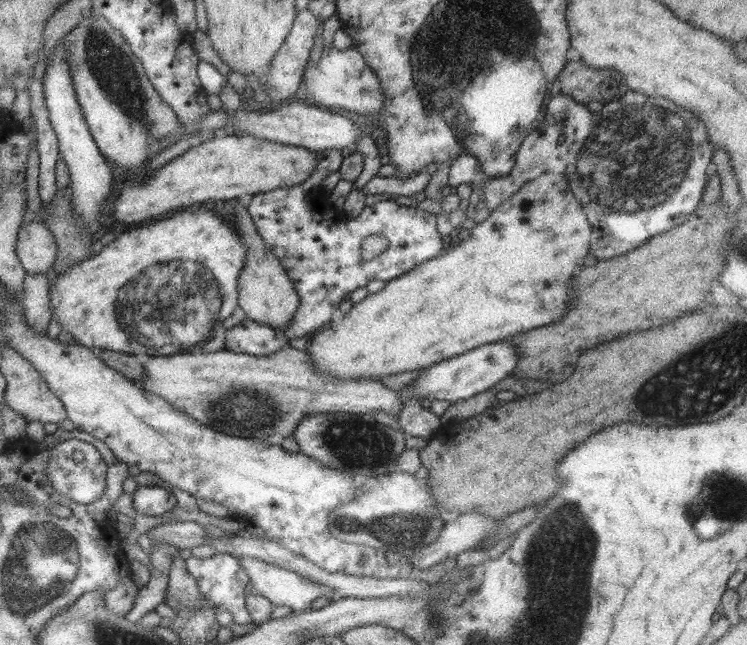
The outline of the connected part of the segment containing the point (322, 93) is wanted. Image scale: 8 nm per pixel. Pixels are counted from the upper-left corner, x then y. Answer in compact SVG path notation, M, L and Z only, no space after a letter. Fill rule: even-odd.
M333 45L323 48L320 62L313 65L308 61L301 85L299 96L305 103L314 104L321 108L338 107L362 116L377 114L383 104L383 93L379 87L379 79L375 78L373 70L365 63L363 56L350 46L346 50L336 50Z

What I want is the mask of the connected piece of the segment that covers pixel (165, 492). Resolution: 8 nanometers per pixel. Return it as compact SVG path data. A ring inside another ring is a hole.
M138 486L132 499L133 509L138 514L151 517L169 513L176 506L176 499L167 487Z

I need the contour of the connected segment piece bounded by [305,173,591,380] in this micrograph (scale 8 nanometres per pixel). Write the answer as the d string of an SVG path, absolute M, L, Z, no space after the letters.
M545 173L539 177L525 183L517 192L511 195L508 201L502 202L489 213L489 216L484 221L475 223L470 230L469 237L462 241L455 241L453 248L447 250L445 254L422 262L415 269L409 270L406 274L393 278L386 282L383 289L376 293L367 294L365 298L352 305L350 310L343 314L342 319L338 324L329 322L321 329L314 331L306 337L307 346L305 353L309 355L311 363L315 365L315 369L319 373L327 373L339 379L361 379L361 377L386 377L389 374L399 374L407 370L425 369L431 364L435 364L441 360L445 360L458 354L463 354L472 348L477 348L485 343L495 343L503 341L509 336L519 334L551 324L555 320L559 320L569 308L571 308L574 298L571 296L571 288L569 288L569 280L579 274L581 270L581 262L583 256L589 250L589 236L591 227L587 221L585 211L581 209L579 201L571 193L567 177L562 174Z

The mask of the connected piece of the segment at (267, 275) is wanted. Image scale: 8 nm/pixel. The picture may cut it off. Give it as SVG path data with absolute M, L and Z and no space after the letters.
M237 199L215 201L211 211L225 219L237 231L237 237L245 245L244 268L237 276L237 304L246 314L247 318L255 322L269 325L270 327L285 328L297 306L299 306L299 297L295 287L291 285L291 279L287 277L285 270L281 267L279 259L266 248L264 240L259 236L252 217L245 207Z

